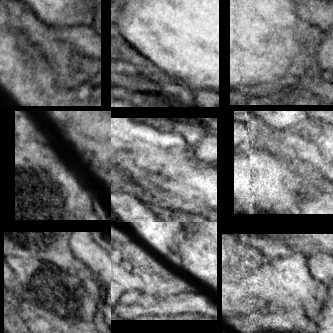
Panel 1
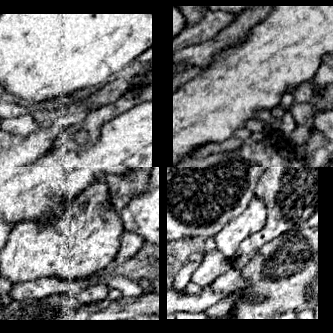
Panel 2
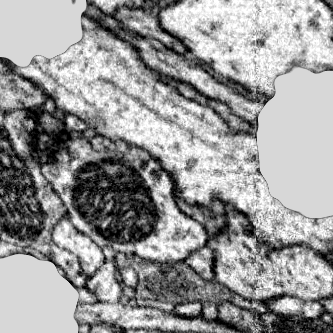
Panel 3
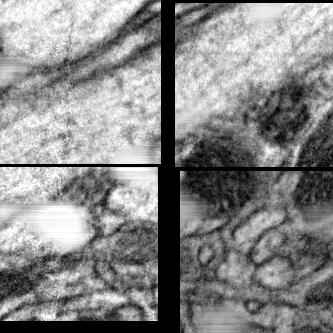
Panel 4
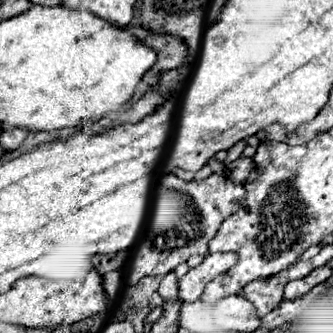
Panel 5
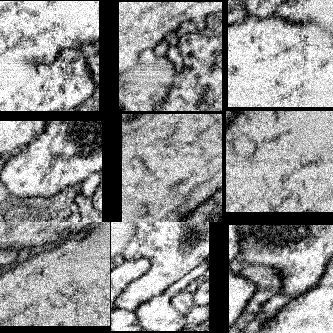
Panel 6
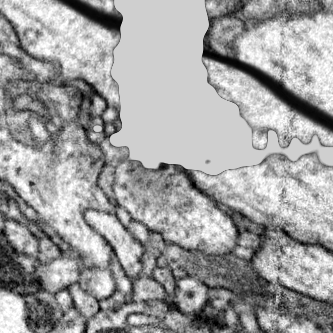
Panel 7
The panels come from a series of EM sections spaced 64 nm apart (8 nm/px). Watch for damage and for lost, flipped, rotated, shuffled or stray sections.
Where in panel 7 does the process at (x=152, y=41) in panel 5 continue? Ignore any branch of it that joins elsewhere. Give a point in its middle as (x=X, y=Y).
(x=222, y=35)

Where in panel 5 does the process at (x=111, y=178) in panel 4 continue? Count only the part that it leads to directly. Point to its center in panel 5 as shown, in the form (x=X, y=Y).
(x=105, y=264)

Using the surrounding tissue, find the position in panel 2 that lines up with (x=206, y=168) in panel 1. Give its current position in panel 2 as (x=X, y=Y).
(x=87, y=156)

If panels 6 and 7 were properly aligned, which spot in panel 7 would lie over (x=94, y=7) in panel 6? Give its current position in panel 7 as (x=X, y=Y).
(x=253, y=183)

